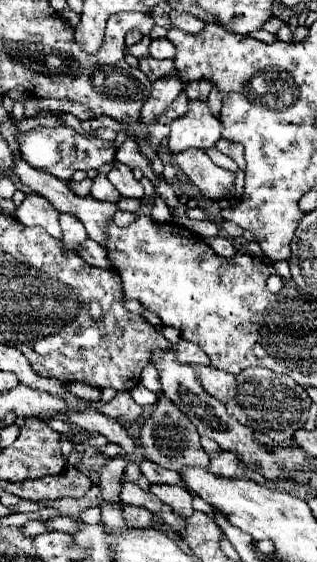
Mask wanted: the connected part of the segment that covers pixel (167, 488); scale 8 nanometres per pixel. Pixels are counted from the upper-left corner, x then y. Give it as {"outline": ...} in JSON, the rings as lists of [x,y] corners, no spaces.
{"outline":[[[152,485],[150,491],[162,503],[166,503],[176,515],[188,517],[188,515],[194,513],[194,509],[192,509],[192,495],[184,487],[180,487],[180,485]]]}

